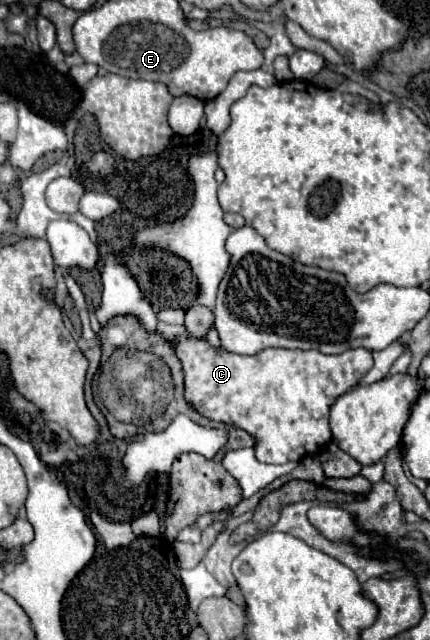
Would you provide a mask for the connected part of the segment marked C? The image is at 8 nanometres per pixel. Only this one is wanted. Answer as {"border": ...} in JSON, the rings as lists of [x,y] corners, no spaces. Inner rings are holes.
{"border":[[[181,338],[175,352],[185,372],[185,400],[205,418],[233,424],[257,438],[255,450],[259,462],[289,462],[305,454],[317,454],[331,442],[329,410],[333,402],[355,388],[359,380],[373,368],[373,356],[367,348],[347,350],[339,356],[323,356],[321,352],[267,348],[255,356],[231,354],[223,348],[215,350],[207,340]]]}

